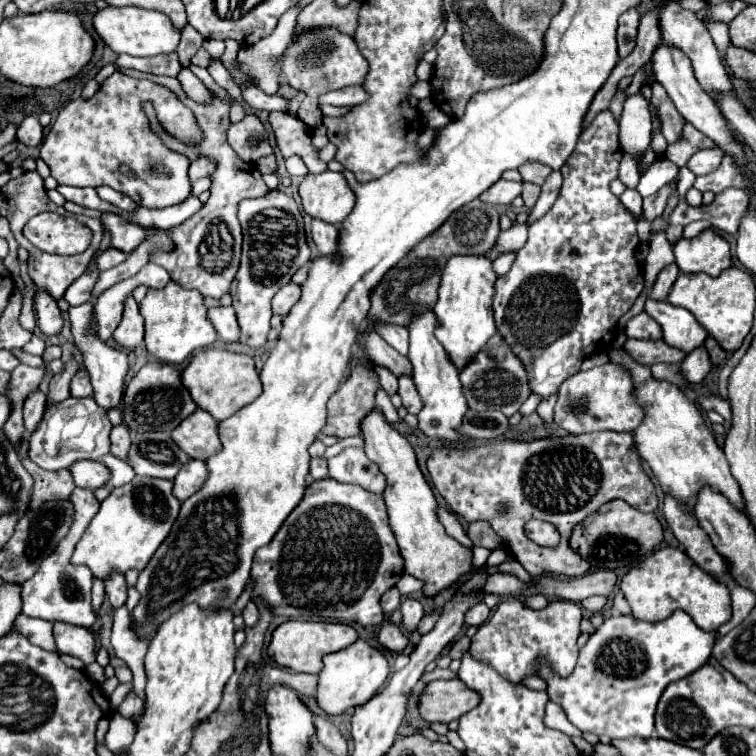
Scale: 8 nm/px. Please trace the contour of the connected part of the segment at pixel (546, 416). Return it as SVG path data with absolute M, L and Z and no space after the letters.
M552 395L550 399L548 399L548 403L544 401L544 403L540 403L540 407L538 407L538 415L546 421L546 423L552 423L552 415L554 415L554 403L556 403L556 395Z

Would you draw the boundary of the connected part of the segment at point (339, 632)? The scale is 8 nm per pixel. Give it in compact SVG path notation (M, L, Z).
M284 621L272 633L272 641L268 645L268 655L286 669L294 673L320 673L322 671L322 657L326 653L340 651L352 641L358 639L358 633L350 625L342 623L314 623L314 621Z

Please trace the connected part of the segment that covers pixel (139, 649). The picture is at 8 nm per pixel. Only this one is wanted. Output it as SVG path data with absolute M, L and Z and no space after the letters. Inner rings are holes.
M126 605L120 609L114 609L114 627L112 627L112 647L120 659L128 663L128 667L134 673L134 691L144 699L144 655L148 649L148 643L138 641L136 633L132 631L132 621L126 611Z

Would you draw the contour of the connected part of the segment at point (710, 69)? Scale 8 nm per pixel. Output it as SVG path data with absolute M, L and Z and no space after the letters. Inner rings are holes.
M670 1L662 11L660 11L660 29L662 29L662 41L670 43L678 49L682 49L694 67L694 75L700 83L700 87L712 97L712 101L716 101L716 91L732 91L732 95L736 95L736 89L732 85L732 75L728 75L726 65L720 59L720 51L714 45L706 25L702 19L696 17L694 11L682 9L676 1Z

